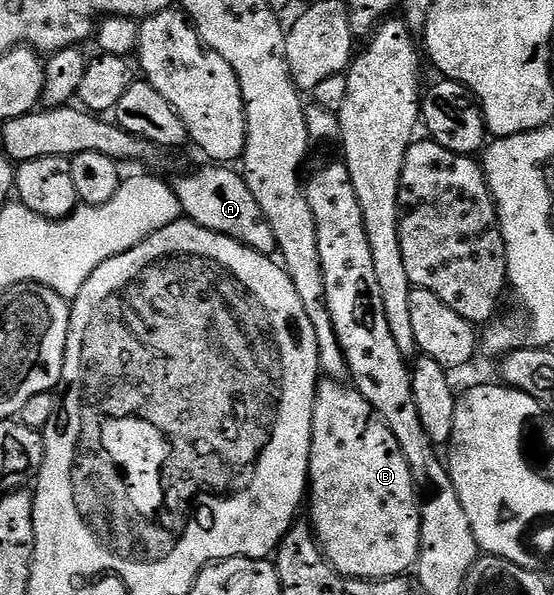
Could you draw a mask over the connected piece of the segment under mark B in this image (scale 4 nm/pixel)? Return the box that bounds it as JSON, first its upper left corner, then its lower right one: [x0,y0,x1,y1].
[308,378,420,579]

